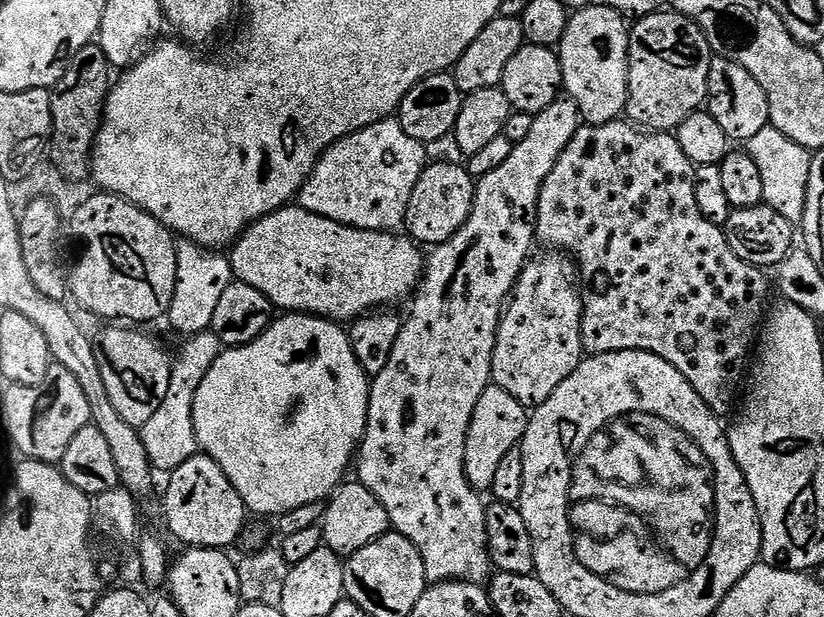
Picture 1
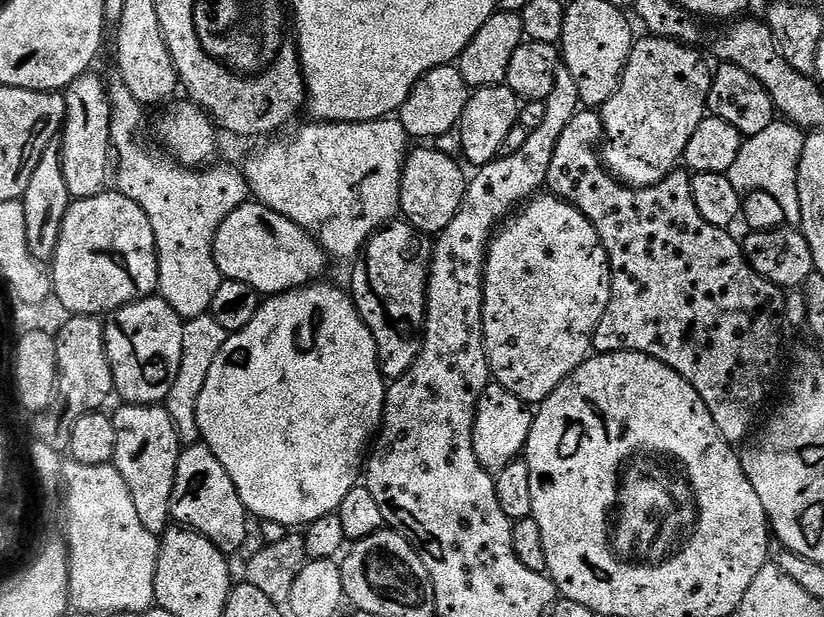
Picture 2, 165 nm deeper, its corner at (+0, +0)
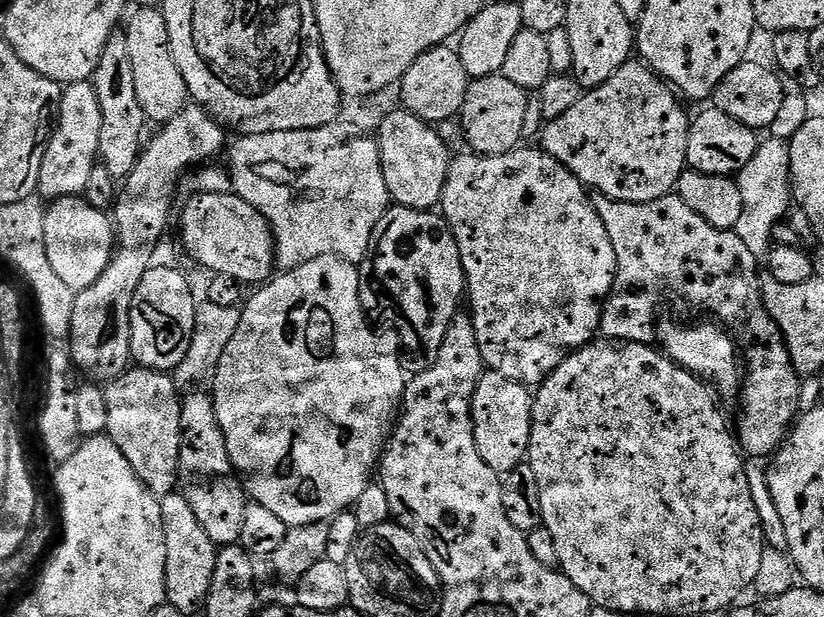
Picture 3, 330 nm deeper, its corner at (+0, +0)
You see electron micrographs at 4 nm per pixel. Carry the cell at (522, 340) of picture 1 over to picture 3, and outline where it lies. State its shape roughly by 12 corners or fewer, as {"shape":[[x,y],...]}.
{"shape":[[536,146],[448,165],[487,371],[543,384],[593,343],[616,255]]}

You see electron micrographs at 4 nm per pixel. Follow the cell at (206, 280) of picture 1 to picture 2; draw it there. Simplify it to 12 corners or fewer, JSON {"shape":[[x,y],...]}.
{"shape":[[107,75],[115,191],[154,229],[159,295],[207,315],[218,227],[251,199],[236,165],[134,139],[145,107]]}

